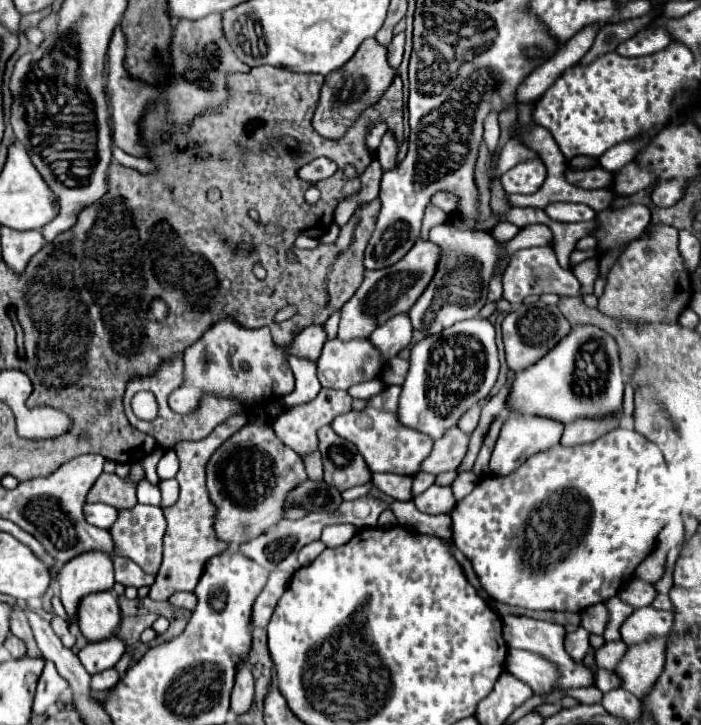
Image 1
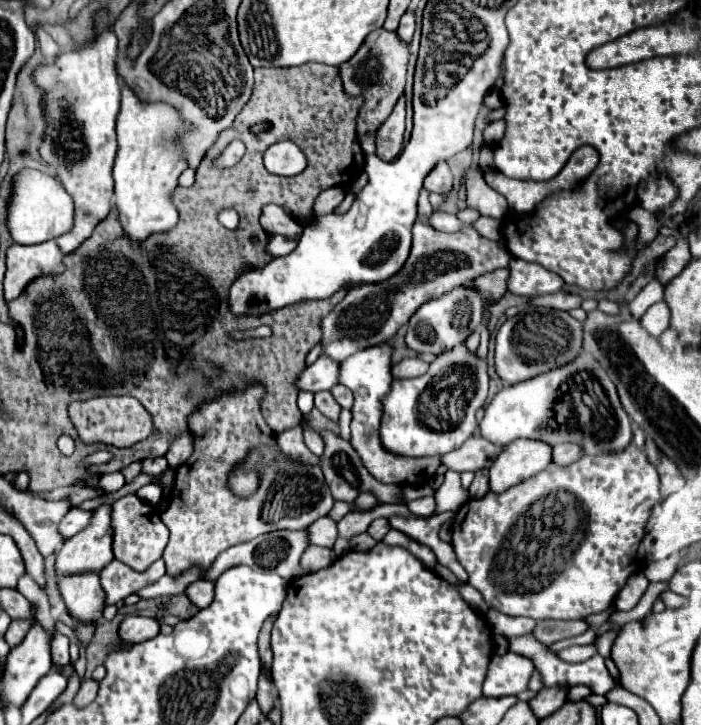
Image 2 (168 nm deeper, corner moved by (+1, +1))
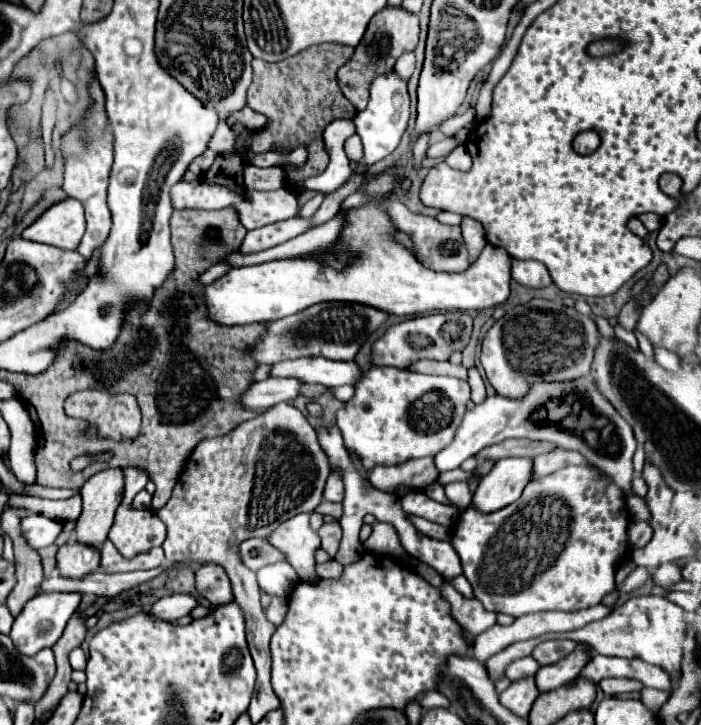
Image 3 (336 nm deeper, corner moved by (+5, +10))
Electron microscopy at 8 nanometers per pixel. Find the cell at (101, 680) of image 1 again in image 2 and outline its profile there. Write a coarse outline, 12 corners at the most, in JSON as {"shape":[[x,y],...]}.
{"shape":[[85,680],[73,704],[85,708],[95,700],[97,682]]}

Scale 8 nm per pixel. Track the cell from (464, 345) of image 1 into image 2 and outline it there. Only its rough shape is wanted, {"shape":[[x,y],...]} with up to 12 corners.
{"shape":[[465,346],[393,378],[387,452],[443,456],[475,430],[487,364]]}

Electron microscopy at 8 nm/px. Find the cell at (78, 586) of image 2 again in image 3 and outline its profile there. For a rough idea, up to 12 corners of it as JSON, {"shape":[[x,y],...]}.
{"shape":[[65,543],[61,577],[81,579],[99,567],[99,549]]}

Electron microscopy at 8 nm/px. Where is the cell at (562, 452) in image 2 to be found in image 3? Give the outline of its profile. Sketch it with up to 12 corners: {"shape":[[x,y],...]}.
{"shape":[[557,449],[533,459],[533,477],[585,463],[581,453]]}

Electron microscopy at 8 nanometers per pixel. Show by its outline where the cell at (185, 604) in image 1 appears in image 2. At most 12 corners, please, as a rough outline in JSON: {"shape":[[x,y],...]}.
{"shape":[[209,580],[193,582],[185,590],[189,600],[207,608],[213,602],[215,586]]}

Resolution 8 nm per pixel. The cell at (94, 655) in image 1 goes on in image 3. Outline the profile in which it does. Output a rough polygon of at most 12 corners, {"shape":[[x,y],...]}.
{"shape":[[169,595],[151,605],[149,615],[177,621],[197,605],[191,595]]}

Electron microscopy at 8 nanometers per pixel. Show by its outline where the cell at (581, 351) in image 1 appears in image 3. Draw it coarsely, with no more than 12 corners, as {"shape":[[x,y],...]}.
{"shape":[[591,375],[487,397],[435,455],[511,437],[579,451],[633,491],[633,429]]}

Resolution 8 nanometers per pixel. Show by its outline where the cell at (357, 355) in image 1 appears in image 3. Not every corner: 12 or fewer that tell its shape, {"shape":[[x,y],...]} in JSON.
{"shape":[[269,377],[245,395],[247,409],[267,411],[299,395],[303,381]]}

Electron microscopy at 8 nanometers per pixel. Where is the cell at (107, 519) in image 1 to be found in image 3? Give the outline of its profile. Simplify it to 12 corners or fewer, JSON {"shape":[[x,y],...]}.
{"shape":[[29,513],[21,529],[33,549],[51,545],[63,521]]}

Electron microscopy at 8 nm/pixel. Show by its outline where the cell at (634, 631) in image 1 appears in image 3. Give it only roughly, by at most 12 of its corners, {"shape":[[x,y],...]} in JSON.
{"shape":[[663,563],[653,573],[655,591],[681,581],[681,567]]}

